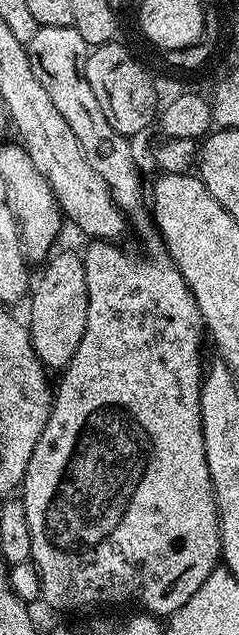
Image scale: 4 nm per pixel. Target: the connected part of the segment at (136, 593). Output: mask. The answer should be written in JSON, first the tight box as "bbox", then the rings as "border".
{"bbox":[22,26,222,618],"border":[[[46,26],[39,28],[34,34],[34,38],[30,38],[27,44],[28,57],[30,58],[30,70],[34,70],[34,78],[38,78],[38,82],[42,82],[42,87],[46,89],[46,94],[50,94],[50,102],[54,102],[55,108],[62,114],[62,118],[66,118],[66,122],[70,125],[70,130],[74,130],[74,138],[78,140],[78,146],[82,148],[86,154],[86,158],[90,162],[90,166],[94,166],[94,170],[98,170],[98,174],[106,182],[106,186],[110,190],[110,194],[114,198],[114,202],[119,206],[124,213],[130,217],[130,224],[136,227],[136,232],[142,239],[148,243],[149,256],[143,260],[140,256],[131,256],[124,248],[119,248],[119,243],[111,240],[92,240],[89,243],[88,249],[83,249],[82,259],[84,269],[86,270],[86,290],[88,291],[88,317],[86,318],[86,326],[82,334],[82,342],[78,346],[78,350],[74,354],[74,358],[68,363],[68,367],[63,369],[60,380],[60,385],[57,383],[54,388],[52,398],[52,409],[50,410],[50,418],[46,422],[46,426],[42,430],[42,438],[38,438],[38,446],[34,446],[34,454],[30,454],[30,462],[26,466],[26,474],[24,475],[24,483],[22,485],[22,499],[26,506],[26,522],[30,522],[30,546],[32,547],[31,563],[35,564],[38,574],[40,575],[40,594],[43,603],[48,603],[50,607],[57,608],[60,612],[80,612],[83,608],[92,608],[95,604],[133,604],[133,609],[139,610],[144,614],[151,614],[157,618],[167,618],[173,616],[182,606],[186,606],[186,602],[190,602],[190,598],[194,598],[194,593],[198,591],[198,586],[202,586],[202,582],[206,582],[206,578],[210,578],[210,574],[221,563],[222,557],[220,554],[220,513],[216,510],[216,495],[212,489],[212,479],[210,478],[210,470],[206,462],[206,442],[204,441],[204,427],[202,426],[202,410],[200,409],[200,386],[204,383],[204,374],[206,371],[206,363],[204,364],[204,340],[206,344],[206,329],[204,327],[204,319],[196,305],[194,294],[186,286],[186,282],[182,278],[182,274],[176,269],[172,263],[168,253],[164,250],[164,245],[157,233],[155,223],[152,219],[152,214],[149,205],[146,203],[146,184],[140,181],[140,168],[136,165],[136,156],[132,153],[129,137],[119,136],[114,130],[114,126],[110,126],[110,122],[106,122],[106,114],[102,114],[102,106],[98,106],[98,98],[94,98],[94,90],[90,90],[90,82],[86,82],[86,58],[90,51],[90,46],[82,38],[82,34],[78,34],[78,30],[74,27],[67,28],[66,26]]]}

